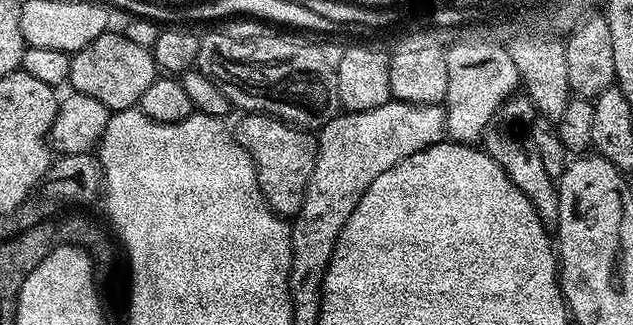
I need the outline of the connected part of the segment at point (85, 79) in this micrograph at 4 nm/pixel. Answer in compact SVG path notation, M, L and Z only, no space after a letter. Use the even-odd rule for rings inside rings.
M107 32L96 36L96 40L83 50L73 51L68 86L73 93L92 96L92 100L100 100L100 104L107 106L111 112L117 112L137 107L140 96L144 96L148 84L152 84L159 74L150 50L128 40L125 32Z

